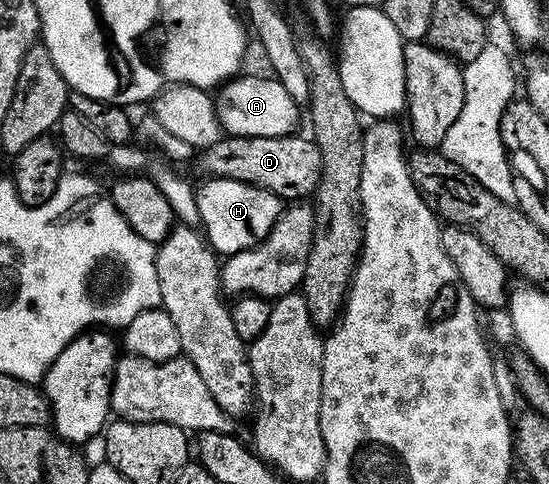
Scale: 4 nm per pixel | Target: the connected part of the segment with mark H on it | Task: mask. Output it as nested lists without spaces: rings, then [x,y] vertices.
[[[213,178],[205,183],[209,184],[196,189],[197,205],[201,215],[200,227],[214,253],[228,258],[236,252],[264,245],[268,241],[269,232],[281,216],[283,209],[281,197],[238,180]]]

